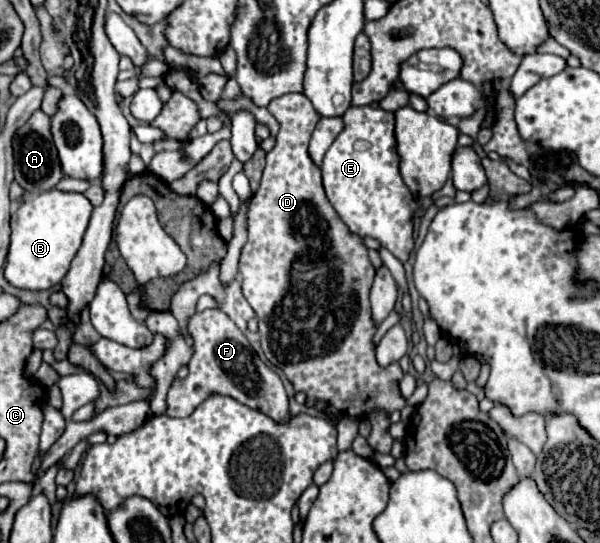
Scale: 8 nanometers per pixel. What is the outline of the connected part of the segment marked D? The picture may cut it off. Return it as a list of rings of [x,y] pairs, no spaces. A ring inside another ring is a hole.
[[[300,92],[274,98],[268,110],[278,120],[280,132],[276,136],[276,146],[266,154],[262,182],[248,210],[248,242],[242,248],[238,268],[242,292],[260,324],[262,350],[266,358],[286,374],[296,392],[308,394],[308,404],[324,400],[344,416],[360,418],[368,416],[372,408],[384,408],[386,412],[400,410],[406,404],[398,390],[402,370],[398,364],[390,364],[388,368],[378,366],[372,346],[376,326],[370,316],[368,292],[376,274],[374,266],[368,260],[362,238],[346,228],[328,202],[320,168],[308,156],[308,142],[320,116]]]

